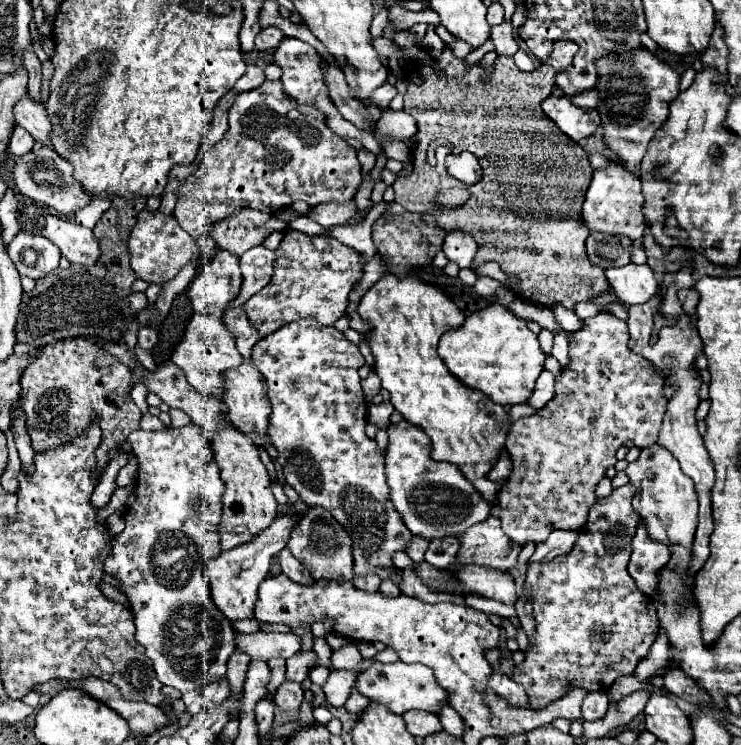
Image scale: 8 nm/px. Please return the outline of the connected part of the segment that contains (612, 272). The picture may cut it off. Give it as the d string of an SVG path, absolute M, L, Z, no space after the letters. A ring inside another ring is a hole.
M626 264L622 268L608 268L606 278L616 298L626 306L644 304L660 290L654 270L648 264Z

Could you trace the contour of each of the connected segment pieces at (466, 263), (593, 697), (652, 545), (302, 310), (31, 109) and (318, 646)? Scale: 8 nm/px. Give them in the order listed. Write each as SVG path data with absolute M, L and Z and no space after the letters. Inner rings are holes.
M448 232L442 244L444 254L448 256L448 260L454 260L460 268L470 268L476 252L478 252L478 244L470 234L464 232Z
M590 692L582 702L584 720L598 720L608 710L608 698L604 692Z
M640 520L632 538L632 558L628 564L628 572L636 580L636 586L644 596L652 598L658 586L658 570L668 562L668 558L670 548L666 544L650 540L650 536L646 536L646 526Z
M286 230L276 248L270 284L244 304L244 312L260 336L268 336L280 326L304 316L312 316L318 324L334 326L348 306L348 294L354 282L360 278L358 266L358 254L346 244L340 244L330 236L308 236L298 230Z
M26 94L22 100L18 100L18 104L14 104L14 116L16 124L26 128L36 140L42 140L44 146L50 146L50 122L46 116L46 106L42 102Z
M315 637L313 651L316 653L318 663L326 668L330 668L330 646L325 638Z

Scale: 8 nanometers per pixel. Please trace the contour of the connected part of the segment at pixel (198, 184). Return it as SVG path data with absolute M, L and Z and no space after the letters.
M278 80L266 82L266 90L268 92L260 92L260 88L248 90L234 100L230 108L228 132L208 152L202 166L178 188L180 198L174 210L174 218L194 240L208 236L212 224L226 218L228 212L238 206L250 206L262 212L276 212L278 208L286 208L296 200L318 206L322 202L350 202L354 198L354 192L362 178L356 150L346 140L330 132L322 112L318 112L316 108L300 106L290 100L282 92L282 84Z

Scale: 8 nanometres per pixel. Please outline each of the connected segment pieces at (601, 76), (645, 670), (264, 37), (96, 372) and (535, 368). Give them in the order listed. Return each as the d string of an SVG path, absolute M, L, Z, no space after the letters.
M642 46L628 52L606 52L596 60L596 68L596 92L600 98L596 110L602 118L604 144L620 158L620 164L628 172L640 176L640 164L646 148L656 130L660 130L668 120L668 104L678 96L682 76L668 62L660 60L656 54Z
M658 632L658 638L650 648L650 656L646 656L646 660L640 660L634 672L640 680L648 680L652 674L668 666L668 658L670 658L670 644L666 640L666 634Z
M264 28L260 30L260 34L256 36L256 52L264 52L268 48L274 48L280 44L280 40L284 38L284 32L278 28Z
M66 338L40 348L32 364L24 370L20 384L34 452L44 452L70 442L84 432L94 416L100 416L102 444L98 448L98 472L102 474L110 460L108 450L120 446L130 432L140 428L142 414L126 396L126 390L132 384L128 366L88 338Z
M500 304L476 310L462 326L446 330L440 338L438 354L454 376L472 388L480 388L496 404L526 402L546 358L526 322Z

